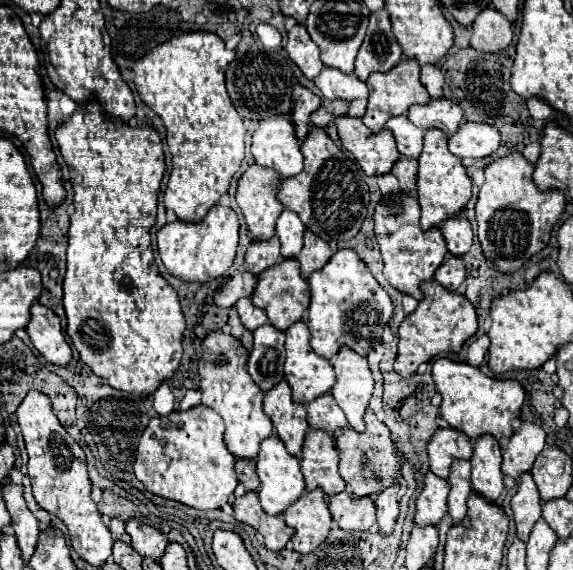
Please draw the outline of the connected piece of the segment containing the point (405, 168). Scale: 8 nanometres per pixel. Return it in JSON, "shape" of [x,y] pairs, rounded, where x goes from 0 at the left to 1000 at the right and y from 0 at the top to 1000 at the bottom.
{"shape":[[[698,275],[695,286],[684,293],[681,300],[695,321],[698,321],[698,335],[712,339],[726,332],[726,304],[729,304],[729,282],[726,279],[712,279],[712,275]]]}

